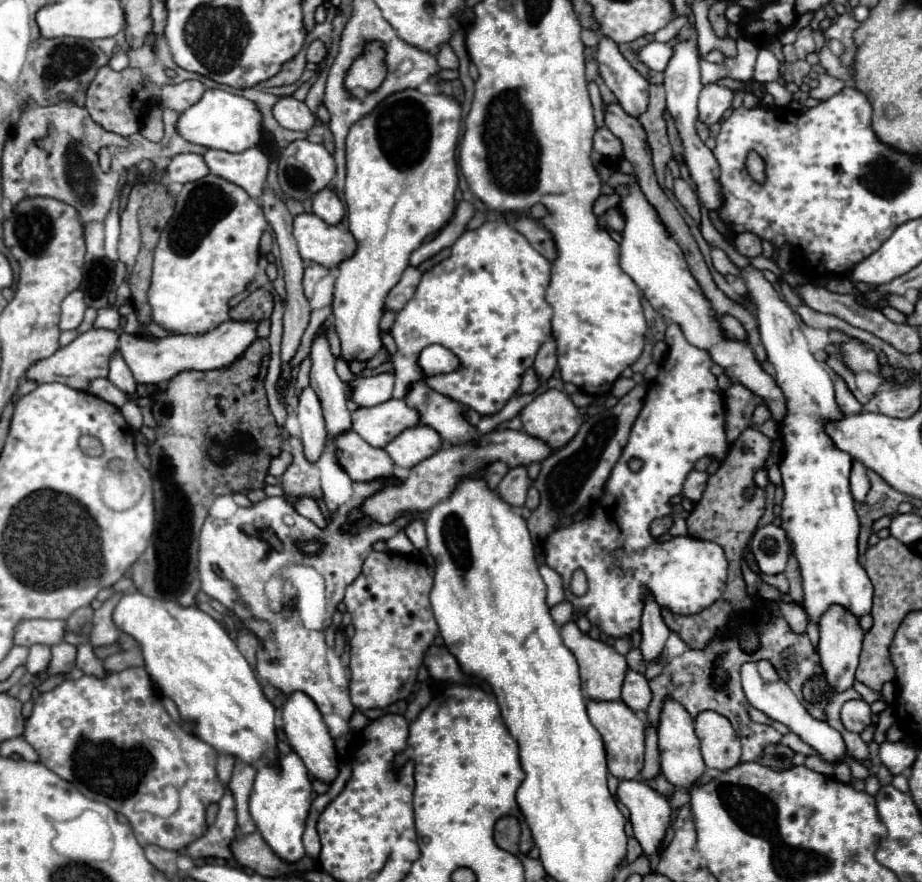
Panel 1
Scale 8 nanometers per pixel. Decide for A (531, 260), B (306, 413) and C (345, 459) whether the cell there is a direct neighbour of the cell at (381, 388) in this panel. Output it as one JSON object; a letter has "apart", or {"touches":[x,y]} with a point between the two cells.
{"A":{"touches":[393,385]},"B":"apart","C":"apart"}

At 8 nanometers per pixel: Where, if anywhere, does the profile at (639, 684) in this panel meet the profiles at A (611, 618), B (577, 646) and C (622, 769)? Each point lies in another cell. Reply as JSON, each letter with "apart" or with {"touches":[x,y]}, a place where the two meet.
{"A":"apart","B":{"touches":[622,684]},"C":{"touches":[630,708]}}

